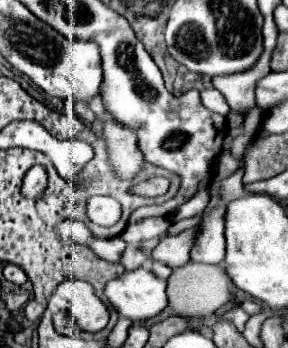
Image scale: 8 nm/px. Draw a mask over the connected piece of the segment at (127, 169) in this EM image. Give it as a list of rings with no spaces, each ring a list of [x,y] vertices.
[[[116,122],[104,124],[104,138],[108,140],[110,164],[118,176],[136,176],[142,168],[142,152],[136,148],[136,134],[130,128],[124,128]]]

